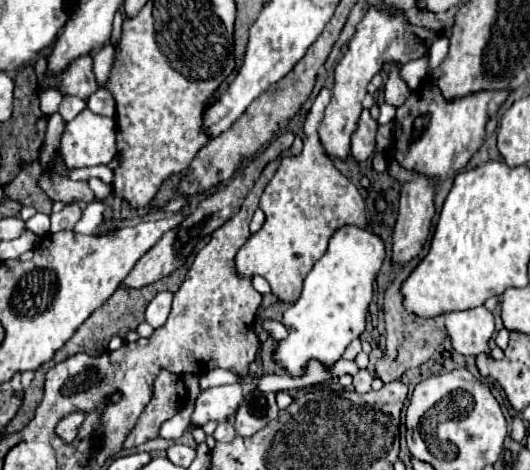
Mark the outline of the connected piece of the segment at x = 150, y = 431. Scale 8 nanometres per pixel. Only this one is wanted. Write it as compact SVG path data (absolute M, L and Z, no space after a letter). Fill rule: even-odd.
M160 371L154 379L152 387L152 399L144 407L136 427L130 431L130 435L124 441L124 447L132 449L136 445L142 445L150 439L158 437L158 429L164 421L174 417L186 401L186 393L182 389L182 379L176 377L174 373Z

